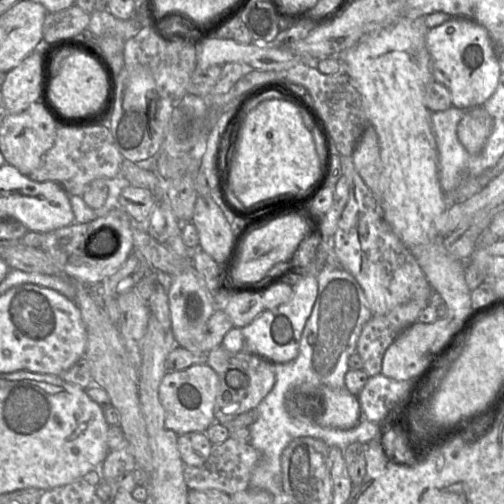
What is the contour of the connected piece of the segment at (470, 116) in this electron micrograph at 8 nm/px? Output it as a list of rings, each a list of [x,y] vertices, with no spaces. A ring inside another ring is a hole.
[[[483,107],[468,109],[457,126],[457,136],[463,147],[472,155],[479,154],[493,130],[493,118]]]

